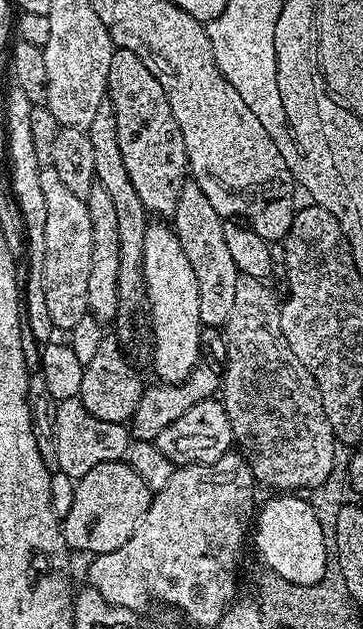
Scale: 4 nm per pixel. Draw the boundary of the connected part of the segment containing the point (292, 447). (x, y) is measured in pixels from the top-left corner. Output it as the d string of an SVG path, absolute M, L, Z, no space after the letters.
M240 274L237 281L233 313L229 313L229 320L223 328L228 362L223 365L221 375L221 402L230 419L232 438L238 448L240 445L256 482L275 487L277 491L295 493L301 488L315 489L328 481L337 467L337 440L325 414L316 378L298 360L285 338L281 326L280 296L277 297L268 285L264 280L244 274Z

